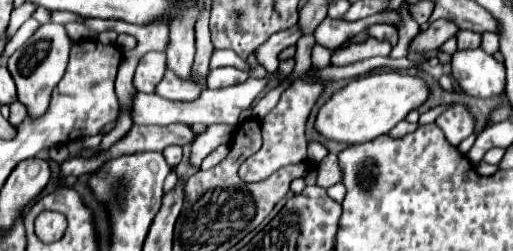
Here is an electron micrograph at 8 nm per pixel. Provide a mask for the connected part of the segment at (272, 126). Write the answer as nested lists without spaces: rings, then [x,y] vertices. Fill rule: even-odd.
[[[296,80],[292,82],[292,86],[280,96],[280,102],[274,106],[274,110],[262,120],[262,136],[264,136],[264,146],[252,154],[250,158],[244,160],[244,164],[240,166],[238,174],[244,182],[260,182],[266,180],[272,172],[276,172],[282,166],[288,164],[298,164],[300,160],[308,160],[307,158],[307,140],[304,136],[304,126],[306,120],[310,116],[312,106],[316,104],[318,96],[322,94],[324,84],[316,84],[316,82],[304,82],[304,80]]]

